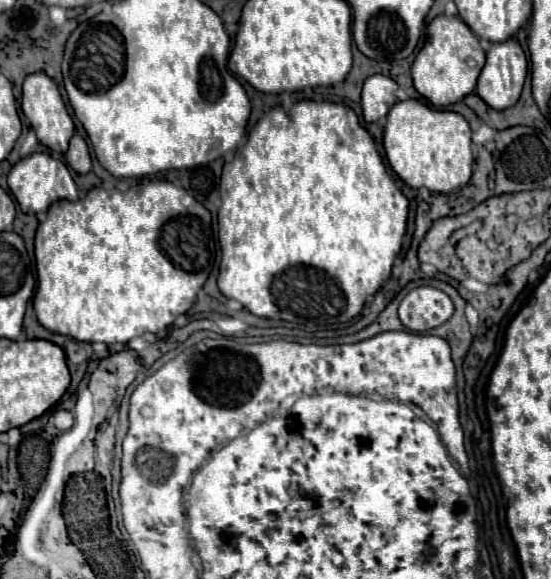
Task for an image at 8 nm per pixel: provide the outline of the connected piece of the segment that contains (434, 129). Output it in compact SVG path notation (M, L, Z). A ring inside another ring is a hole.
M415 99L397 101L387 115L383 147L391 169L411 189L425 187L429 191L449 193L465 185L471 177L471 129L459 113L437 111Z

